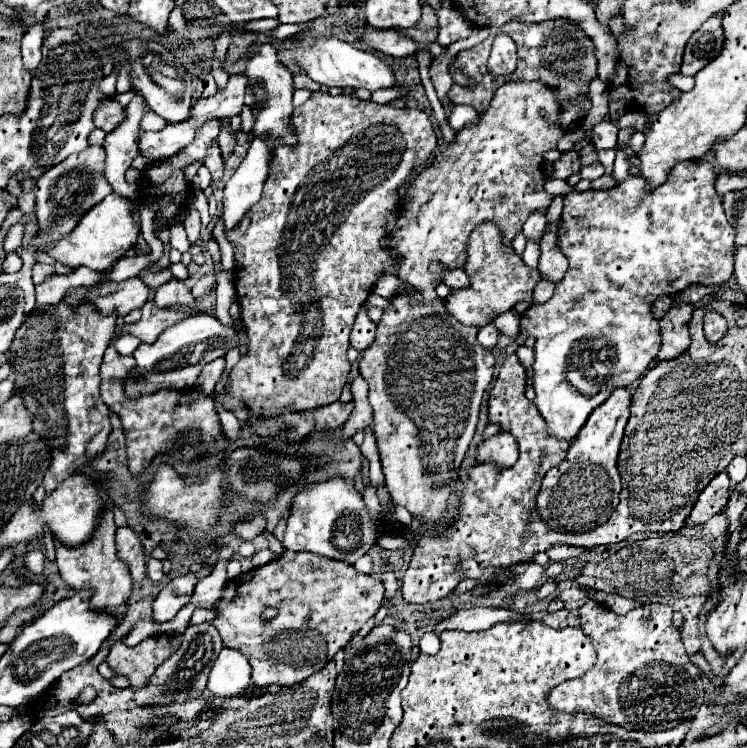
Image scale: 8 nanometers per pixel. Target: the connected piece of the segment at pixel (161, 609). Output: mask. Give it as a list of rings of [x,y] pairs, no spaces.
[[[206,566],[202,568],[200,572],[188,572],[188,574],[182,574],[174,580],[170,580],[160,592],[158,596],[154,598],[152,602],[152,608],[154,608],[154,620],[156,622],[168,622],[176,616],[176,612],[184,606],[184,602],[188,600],[188,596],[194,592],[194,586],[196,582],[210,574],[212,570]]]

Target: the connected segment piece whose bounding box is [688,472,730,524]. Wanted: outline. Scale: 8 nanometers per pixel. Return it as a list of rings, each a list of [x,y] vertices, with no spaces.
[[[720,472],[720,474],[716,474],[714,480],[710,480],[708,488],[704,488],[702,496],[692,506],[692,512],[690,512],[690,518],[688,520],[692,524],[706,522],[710,516],[718,514],[726,506],[728,496],[730,496],[728,474],[726,472]]]

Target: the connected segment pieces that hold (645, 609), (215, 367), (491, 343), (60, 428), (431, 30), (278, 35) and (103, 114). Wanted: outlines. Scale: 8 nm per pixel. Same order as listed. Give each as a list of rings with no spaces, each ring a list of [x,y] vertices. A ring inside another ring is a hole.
[[[588,600],[580,608],[580,626],[584,628],[584,634],[596,648],[598,660],[594,668],[584,676],[554,686],[546,696],[548,706],[556,712],[566,714],[586,712],[604,722],[622,726],[626,730],[644,730],[644,732],[674,728],[680,722],[694,718],[698,708],[704,704],[704,682],[700,678],[700,670],[690,662],[688,652],[680,642],[680,632],[672,626],[672,614],[674,612],[670,606],[644,604],[624,616],[618,616],[600,602]]]
[[[224,356],[212,360],[210,364],[206,364],[206,366],[202,368],[202,372],[200,372],[200,376],[196,378],[196,384],[194,384],[196,390],[198,390],[198,392],[202,390],[204,394],[212,394],[216,382],[218,382],[218,378],[222,376],[222,372],[224,372]]]
[[[490,324],[488,326],[482,326],[480,330],[478,330],[478,342],[484,346],[484,348],[494,348],[496,346],[496,340],[498,340],[498,332],[496,332],[496,328],[492,328]],[[494,334],[496,334],[496,338],[492,338]]]
[[[60,300],[52,306],[36,306],[14,336],[8,352],[14,384],[20,388],[18,392],[24,396],[24,404],[32,416],[32,432],[42,436],[52,456],[52,464],[44,474],[46,492],[52,492],[52,488],[56,488],[56,484],[60,484],[68,474],[80,470],[90,458],[102,454],[106,448],[106,438],[110,434],[110,410],[100,398],[100,362],[106,346],[114,338],[116,318],[116,312],[108,316],[96,312],[96,306],[90,300],[82,300],[78,306]]]
[[[428,4],[422,6],[422,18],[416,26],[408,28],[408,30],[400,30],[400,34],[412,38],[416,44],[428,44],[436,40],[436,32],[438,32],[438,22],[436,22],[436,10],[432,10]]]
[[[280,24],[272,34],[274,38],[284,40],[304,31],[305,28],[305,24]]]
[[[104,100],[104,104],[100,104],[100,108],[96,108],[96,116],[94,116],[94,126],[102,128],[104,132],[114,130],[124,116],[124,108],[116,102],[116,100]]]

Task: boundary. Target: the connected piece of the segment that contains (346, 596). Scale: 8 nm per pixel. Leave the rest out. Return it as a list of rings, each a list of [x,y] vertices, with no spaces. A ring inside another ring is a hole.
[[[286,550],[278,560],[272,560],[260,568],[252,568],[252,572],[230,580],[222,592],[220,602],[214,608],[216,618],[212,620],[212,624],[220,632],[224,646],[248,656],[248,662],[252,666],[252,682],[258,688],[270,684],[292,686],[322,670],[326,662],[346,646],[352,634],[358,632],[362,624],[378,612],[382,598],[384,584],[368,574],[356,572],[354,566],[316,556],[312,552]],[[270,606],[280,610],[278,616],[274,616],[272,620],[262,620],[262,612]]]

